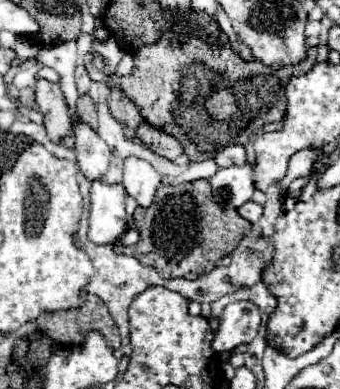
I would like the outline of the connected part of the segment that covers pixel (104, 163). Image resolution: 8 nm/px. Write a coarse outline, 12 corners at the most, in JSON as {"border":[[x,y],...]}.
{"border":[[81,121],[75,153],[81,173],[99,181],[109,169],[107,143]]}

